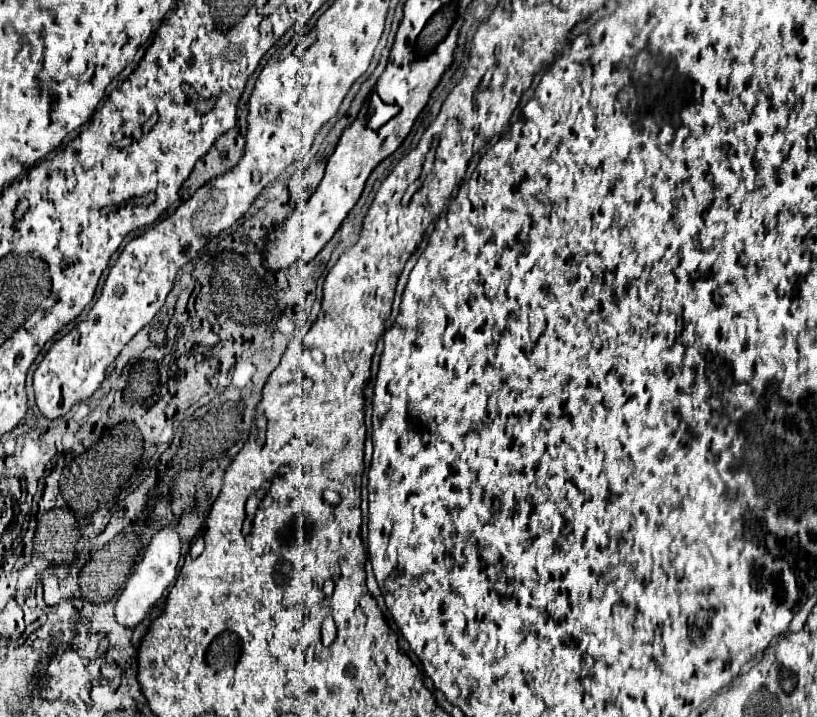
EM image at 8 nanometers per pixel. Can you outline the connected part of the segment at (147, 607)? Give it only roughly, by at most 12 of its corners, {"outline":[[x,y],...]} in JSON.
{"outline":[[162,528],[116,602],[116,620],[140,624],[176,578],[180,538]]}

